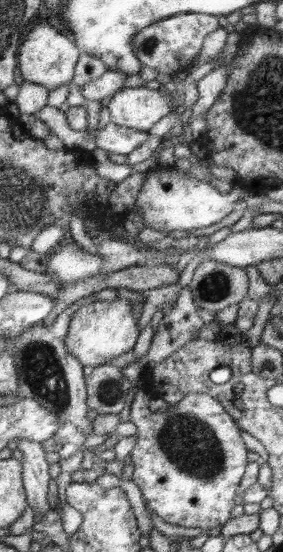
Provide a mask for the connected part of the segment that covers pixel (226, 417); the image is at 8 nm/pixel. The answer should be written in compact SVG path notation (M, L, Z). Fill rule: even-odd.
M139 388L131 406L130 421L137 426L137 443L130 452L131 480L139 486L147 506L169 524L203 531L225 526L229 518L235 518L235 506L239 506L244 493L242 481L251 463L251 446L247 446L247 438L243 438L242 427L209 394L187 394L178 404L159 412L151 412L150 399L149 394Z

